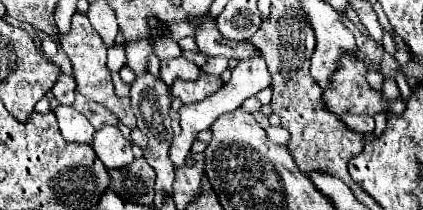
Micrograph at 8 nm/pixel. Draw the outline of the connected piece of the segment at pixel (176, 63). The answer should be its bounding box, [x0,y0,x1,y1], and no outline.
[161,56,199,86]

